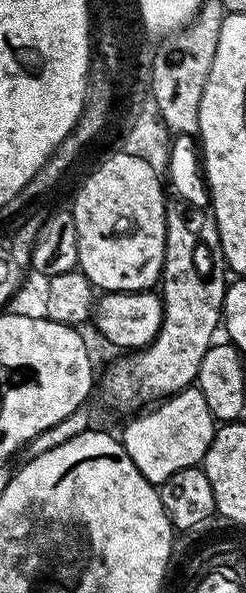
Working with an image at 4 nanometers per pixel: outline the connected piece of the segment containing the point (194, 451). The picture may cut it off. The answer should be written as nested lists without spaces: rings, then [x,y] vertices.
[[[194,385],[185,387],[178,394],[171,395],[169,399],[161,400],[145,413],[135,414],[131,419],[134,420],[127,425],[126,432],[121,432],[122,444],[126,447],[128,457],[132,457],[136,469],[140,469],[143,477],[155,485],[168,481],[168,477],[172,477],[172,473],[180,473],[180,469],[199,466],[206,458],[216,430],[216,420],[214,414],[208,409],[208,401],[204,401],[204,393],[200,393],[197,386]]]

